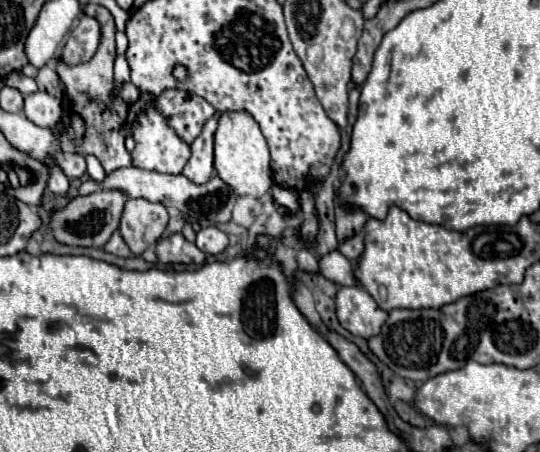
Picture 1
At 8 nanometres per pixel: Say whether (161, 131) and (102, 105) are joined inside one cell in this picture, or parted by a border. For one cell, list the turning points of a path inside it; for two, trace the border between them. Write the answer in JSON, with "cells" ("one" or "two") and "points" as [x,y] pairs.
{"cells":"two","points":[[131,134],[131,126],[133,120],[136,120],[137,112],[141,111],[143,108],[146,108],[147,102],[149,100],[153,100]]}

